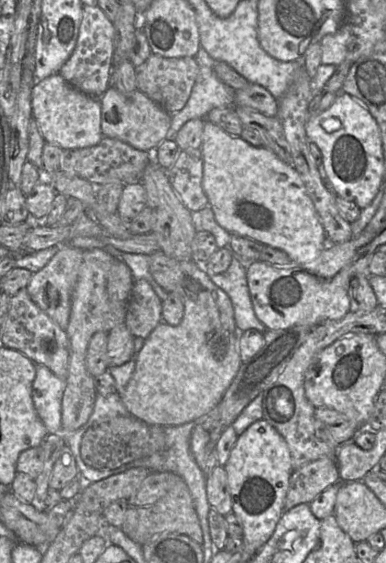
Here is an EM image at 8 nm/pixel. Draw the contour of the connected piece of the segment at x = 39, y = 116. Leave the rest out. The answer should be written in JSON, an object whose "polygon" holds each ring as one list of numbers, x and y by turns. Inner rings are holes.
{"polygon":[[58,73,50,75,44,78,41,81,36,82,31,90,31,107,32,107,32,118,35,120,37,127,45,140,46,143,55,144,60,147,62,150,75,150,82,149,86,147,91,147,97,145,101,139,104,137,101,132,101,105,99,98,90,97,79,90,75,89,71,85,69,85]]}

